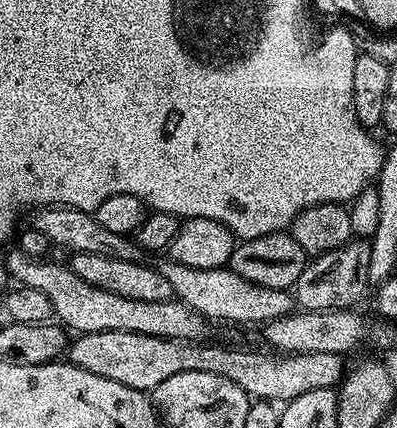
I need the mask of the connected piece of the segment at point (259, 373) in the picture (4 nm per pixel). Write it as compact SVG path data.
M90 332L89 334L76 334L66 347L67 361L73 366L82 368L86 372L94 372L94 376L106 376L106 380L114 380L118 384L126 384L126 388L153 392L164 380L180 372L206 372L216 373L233 381L238 388L245 391L249 399L287 404L302 392L310 392L314 388L331 390L339 387L346 373L345 355L334 352L285 353L283 356L270 354L247 354L236 346L200 346L204 344L185 344L175 338L159 338L146 336L134 332Z

